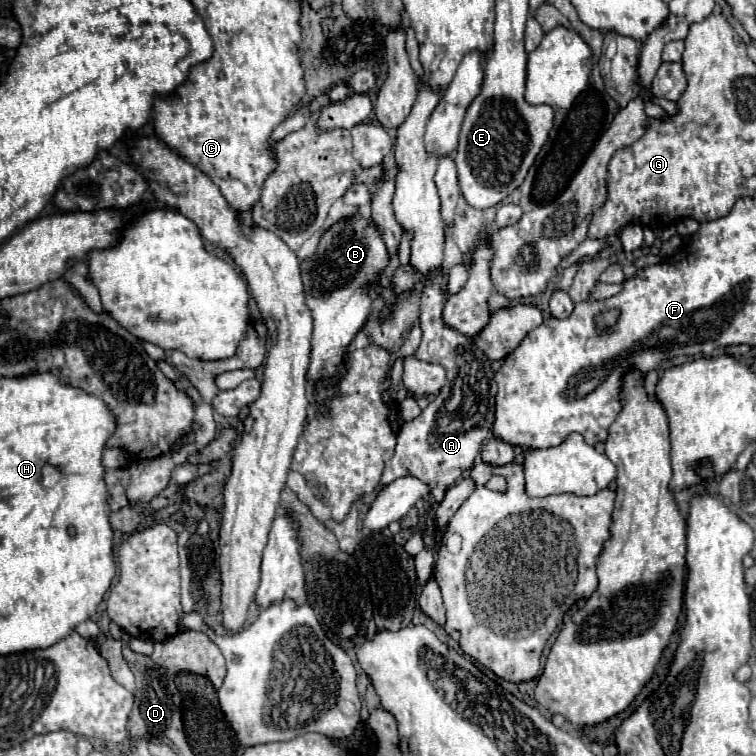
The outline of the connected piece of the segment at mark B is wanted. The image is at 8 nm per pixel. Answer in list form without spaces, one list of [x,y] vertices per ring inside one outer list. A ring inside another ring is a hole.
[[[353,214],[349,218],[333,222],[323,234],[317,244],[317,250],[313,258],[307,258],[301,262],[301,280],[303,280],[303,292],[305,292],[305,302],[311,310],[313,316],[313,340],[311,340],[311,364],[307,370],[307,380],[313,382],[313,408],[317,410],[319,416],[327,414],[327,404],[337,398],[339,392],[339,382],[333,378],[341,378],[347,368],[347,356],[349,356],[349,344],[355,338],[355,334],[365,326],[369,314],[371,314],[371,304],[373,298],[369,296],[369,288],[373,288],[379,282],[379,276],[385,272],[389,264],[389,252],[387,246],[381,238],[379,228],[373,224],[373,220],[367,220],[359,214]]]

